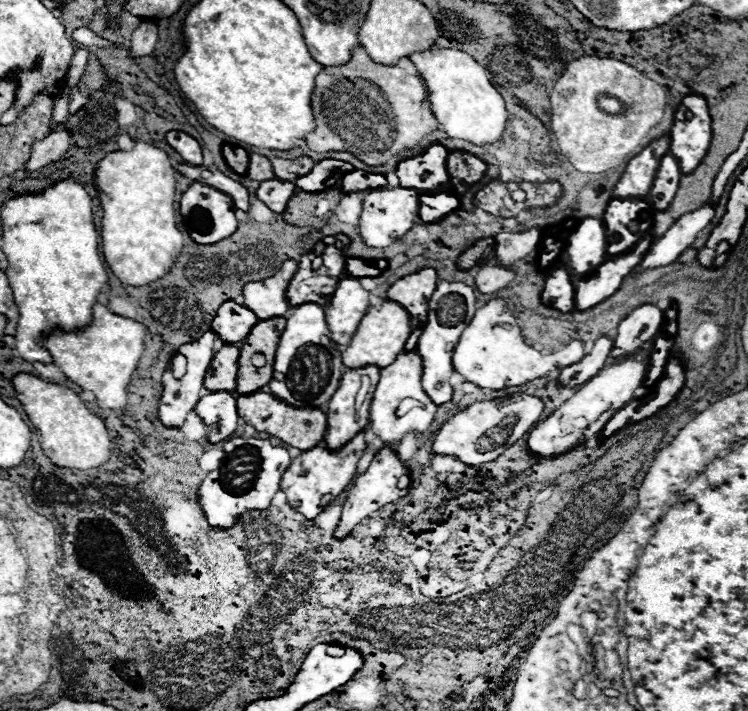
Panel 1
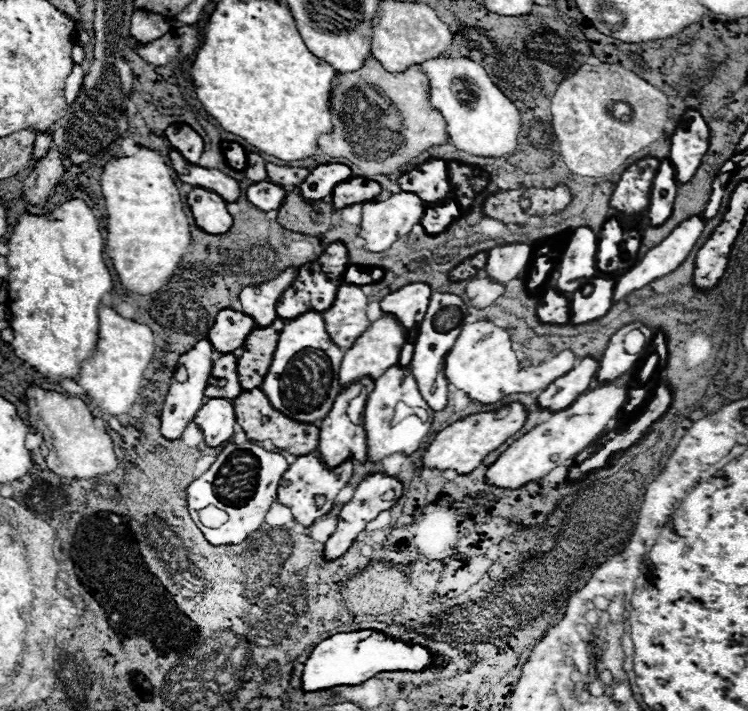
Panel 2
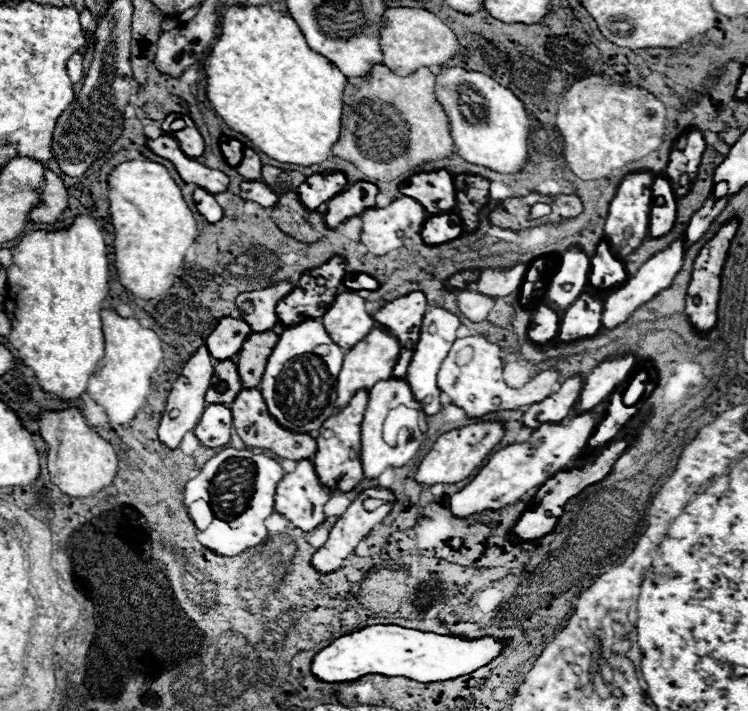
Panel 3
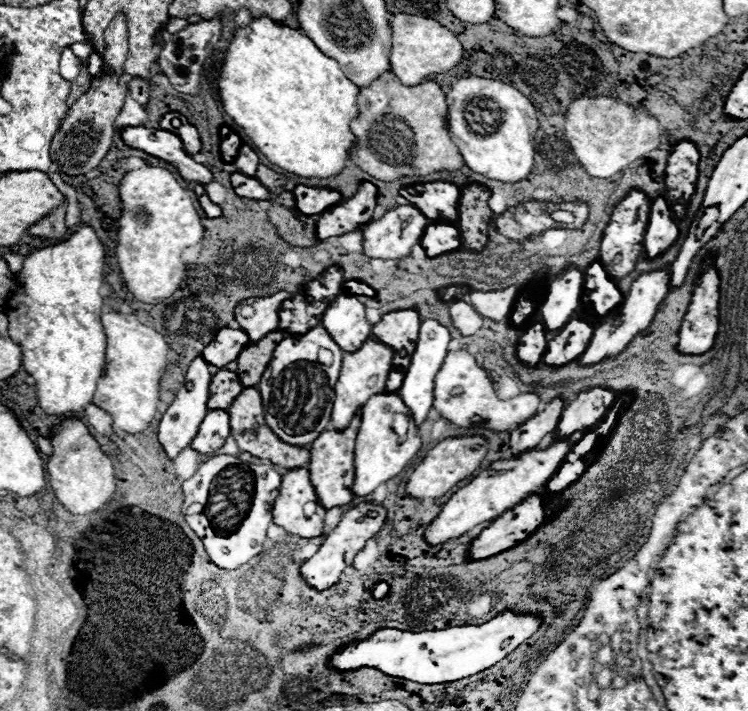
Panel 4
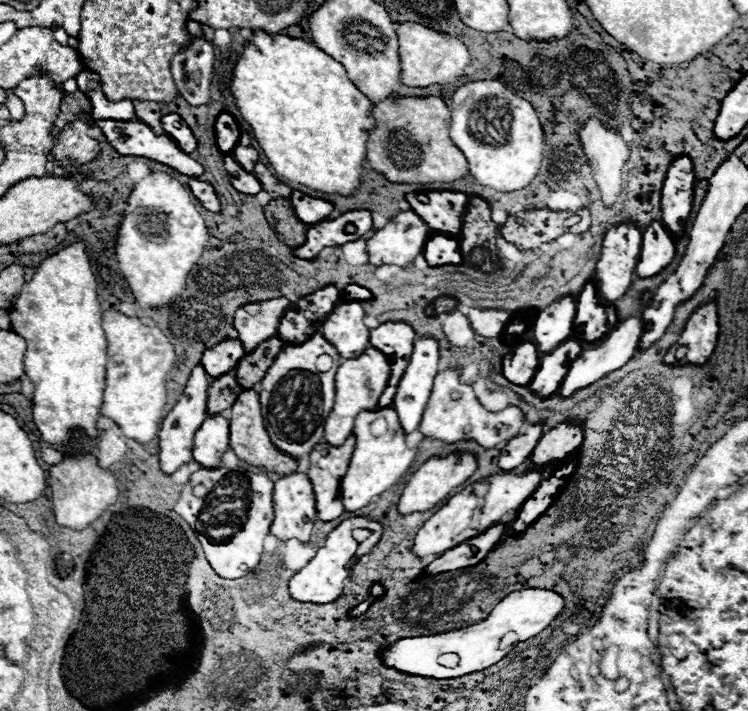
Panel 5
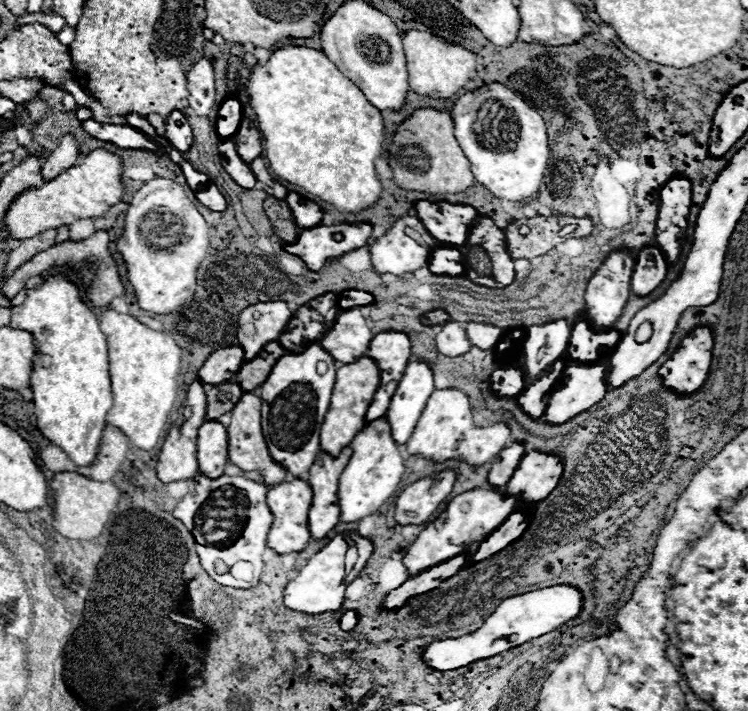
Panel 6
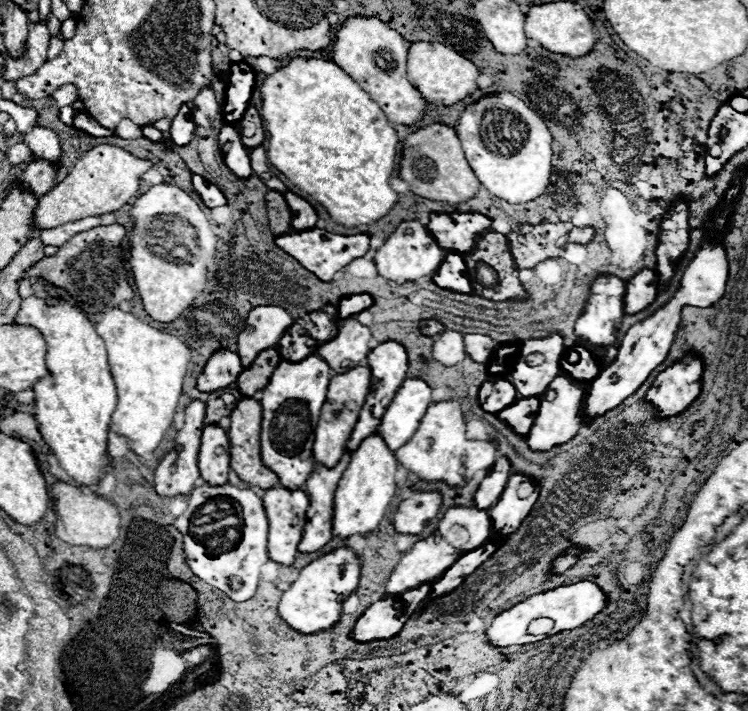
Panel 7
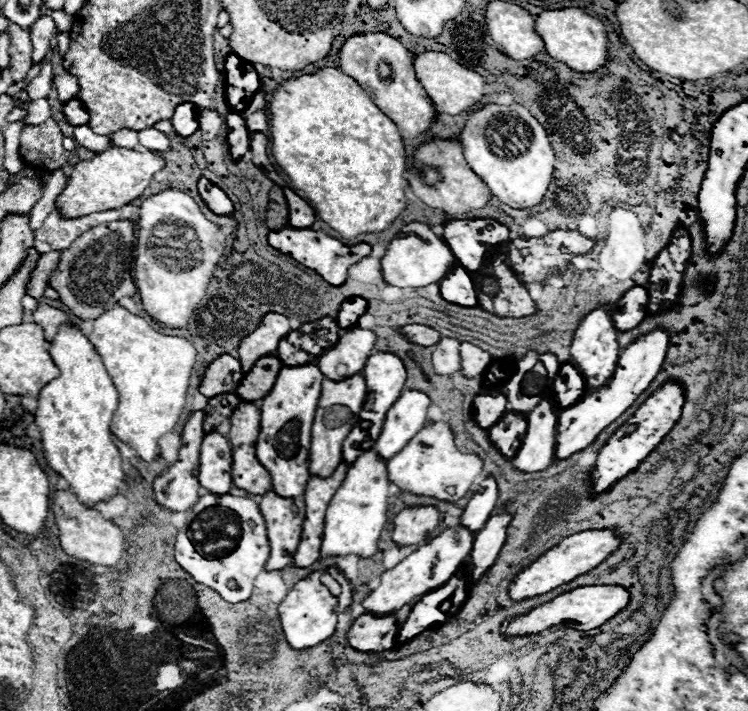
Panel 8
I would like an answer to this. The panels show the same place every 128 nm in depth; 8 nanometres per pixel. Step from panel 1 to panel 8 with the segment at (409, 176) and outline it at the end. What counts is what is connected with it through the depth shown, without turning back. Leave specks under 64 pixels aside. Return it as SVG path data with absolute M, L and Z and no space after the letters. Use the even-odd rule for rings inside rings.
M452 220L444 224L444 240L468 272L478 272L490 252L510 238L508 228L496 220Z

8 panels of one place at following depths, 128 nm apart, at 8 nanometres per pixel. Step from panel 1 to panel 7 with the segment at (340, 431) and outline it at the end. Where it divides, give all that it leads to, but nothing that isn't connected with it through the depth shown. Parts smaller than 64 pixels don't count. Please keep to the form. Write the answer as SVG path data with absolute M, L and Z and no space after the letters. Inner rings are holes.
M344 452L344 456L334 468L324 468L322 464L316 464L312 476L308 476L304 484L304 492L310 498L310 506L306 510L306 524L304 524L302 540L298 544L298 552L302 554L316 552L332 540L334 492L348 464L350 464L350 452Z

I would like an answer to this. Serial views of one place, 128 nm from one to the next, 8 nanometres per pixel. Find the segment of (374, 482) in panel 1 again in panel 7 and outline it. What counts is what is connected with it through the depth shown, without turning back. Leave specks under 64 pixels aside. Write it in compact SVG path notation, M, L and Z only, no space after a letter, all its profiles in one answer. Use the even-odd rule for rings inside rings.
M338 548L314 560L300 572L296 582L282 594L278 614L292 630L300 634L314 634L320 630L328 630L338 622L342 614L342 602L338 602L338 596L346 600L356 590L358 578L360 578L360 564L356 554L348 548Z

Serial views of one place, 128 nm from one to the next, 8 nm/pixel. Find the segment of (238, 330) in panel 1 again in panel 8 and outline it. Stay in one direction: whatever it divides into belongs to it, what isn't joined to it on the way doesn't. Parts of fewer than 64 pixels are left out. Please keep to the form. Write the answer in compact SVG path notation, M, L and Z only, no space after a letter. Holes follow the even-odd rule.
M224 354L208 366L200 384L200 394L204 394L206 398L214 398L218 394L234 392L242 378L244 378L244 372L242 372L240 362Z

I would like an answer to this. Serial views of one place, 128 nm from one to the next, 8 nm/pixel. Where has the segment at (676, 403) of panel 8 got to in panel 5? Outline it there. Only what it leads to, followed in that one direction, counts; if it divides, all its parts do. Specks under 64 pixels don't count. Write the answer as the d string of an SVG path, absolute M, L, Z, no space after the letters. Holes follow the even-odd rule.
M716 304L698 308L684 326L678 342L664 356L666 364L672 366L702 366L710 358L718 340L718 312Z

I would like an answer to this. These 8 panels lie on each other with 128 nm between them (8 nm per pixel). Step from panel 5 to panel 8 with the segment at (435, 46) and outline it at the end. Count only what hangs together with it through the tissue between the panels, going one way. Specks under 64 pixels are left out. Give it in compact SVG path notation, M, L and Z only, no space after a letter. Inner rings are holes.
M424 52L420 56L414 56L414 68L438 114L456 116L462 112L470 112L484 96L484 84L486 84L484 78L478 72L472 72L472 70L456 64L444 52Z

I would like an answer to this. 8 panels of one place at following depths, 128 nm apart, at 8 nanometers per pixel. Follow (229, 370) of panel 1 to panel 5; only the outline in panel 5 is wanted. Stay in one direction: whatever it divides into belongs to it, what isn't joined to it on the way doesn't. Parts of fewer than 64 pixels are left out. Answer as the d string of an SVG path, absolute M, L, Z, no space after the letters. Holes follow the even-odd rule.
M224 374L212 382L208 388L208 414L220 414L226 408L232 408L238 394L242 392L240 384L232 374Z

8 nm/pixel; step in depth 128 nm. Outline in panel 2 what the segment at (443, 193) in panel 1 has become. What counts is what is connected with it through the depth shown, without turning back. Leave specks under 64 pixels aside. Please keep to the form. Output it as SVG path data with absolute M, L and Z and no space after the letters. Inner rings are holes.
M446 200L438 206L426 208L426 212L422 216L422 226L430 236L440 234L440 232L446 230L446 228L440 228L440 224L444 224L444 212L452 212L452 216L460 216L460 208L452 200Z

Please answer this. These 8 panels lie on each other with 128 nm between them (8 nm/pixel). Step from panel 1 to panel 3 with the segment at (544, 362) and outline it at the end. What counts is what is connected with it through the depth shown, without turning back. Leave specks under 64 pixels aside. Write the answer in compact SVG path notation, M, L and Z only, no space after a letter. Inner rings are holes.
M476 336L476 338L462 338L462 340L456 340L452 344L452 350L448 352L444 364L440 366L440 372L438 372L438 386L442 392L446 392L450 396L450 402L460 406L466 416L470 414L470 418L474 416L484 416L488 412L498 412L498 410L516 410L516 408L522 408L522 406L530 406L530 404L536 404L544 398L548 398L552 392L556 392L558 388L558 382L560 382L560 376L556 370L546 370L538 376L534 376L526 386L514 390L514 388L508 388L502 380L502 360L500 360L500 348L496 344L490 344L486 338L482 336ZM462 348L470 348L472 350L472 358L468 364L464 366L458 366L456 364L456 356Z

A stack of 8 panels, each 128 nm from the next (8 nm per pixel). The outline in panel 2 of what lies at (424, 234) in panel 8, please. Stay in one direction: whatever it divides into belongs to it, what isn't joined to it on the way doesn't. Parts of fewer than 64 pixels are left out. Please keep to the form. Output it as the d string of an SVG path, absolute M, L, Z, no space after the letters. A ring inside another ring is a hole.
M398 192L392 194L388 200L380 202L364 202L362 204L362 224L360 224L360 236L366 240L366 250L368 252L384 252L392 248L392 244L400 238L406 236L414 224L420 224L420 218L426 210L426 202L422 202L416 194L412 192Z

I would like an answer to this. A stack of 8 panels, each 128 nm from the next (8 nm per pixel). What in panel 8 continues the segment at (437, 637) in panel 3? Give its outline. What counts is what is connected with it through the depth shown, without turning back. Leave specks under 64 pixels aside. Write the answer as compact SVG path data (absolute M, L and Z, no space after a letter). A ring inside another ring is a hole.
M580 586L572 592L566 592L558 598L554 598L552 602L534 608L532 612L528 612L526 616L516 616L510 622L504 624L502 632L506 636L520 636L520 634L536 634L542 632L554 624L564 622L570 628L576 630L594 630L600 628L602 624L606 624L612 616L616 616L622 608L626 608L630 602L630 592L624 586Z

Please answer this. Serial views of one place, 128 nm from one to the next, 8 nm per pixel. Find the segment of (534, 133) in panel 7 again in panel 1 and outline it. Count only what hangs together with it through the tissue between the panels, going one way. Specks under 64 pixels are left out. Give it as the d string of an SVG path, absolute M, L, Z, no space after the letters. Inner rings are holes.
M432 48L420 54L412 54L410 60L422 74L432 114L442 124L448 136L468 140L476 146L486 146L500 140L506 130L508 110L500 92L486 78L486 70L476 64L472 56L462 50Z

